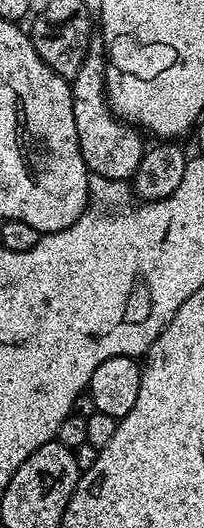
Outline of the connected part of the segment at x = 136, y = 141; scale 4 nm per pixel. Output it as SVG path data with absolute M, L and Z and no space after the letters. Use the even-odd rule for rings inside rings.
M92 38L81 68L71 81L73 121L76 124L78 147L92 176L110 181L132 180L145 152L142 134L130 124L119 120L107 103L104 73L107 70L107 52L102 38Z

